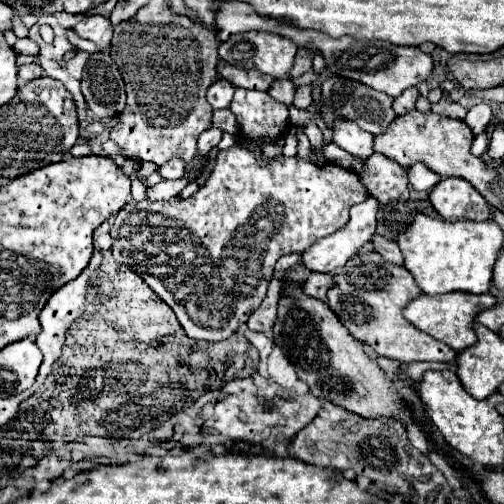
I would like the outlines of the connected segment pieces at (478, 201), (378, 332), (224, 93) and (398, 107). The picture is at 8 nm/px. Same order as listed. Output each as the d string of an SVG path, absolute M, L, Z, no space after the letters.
M441 178L431 194L431 204L445 220L489 220L491 210L481 194L461 178Z
M371 252L359 254L345 264L345 268L335 276L335 286L327 292L327 304L355 336L355 340L369 344L379 356L395 358L401 364L425 360L455 364L457 352L453 348L431 338L419 328L413 328L413 324L405 320L405 304L415 300L419 294L421 288L417 288L417 282L413 282L413 276L407 272L407 268L389 264L379 252Z
M217 78L207 90L207 100L213 108L227 108L231 98L233 98L233 90L235 90L233 84L229 84L227 80Z
M409 88L409 90L405 90L399 98L393 100L393 110L395 110L397 114L407 114L407 112L415 110L417 98L419 98L419 90L417 90L417 88Z

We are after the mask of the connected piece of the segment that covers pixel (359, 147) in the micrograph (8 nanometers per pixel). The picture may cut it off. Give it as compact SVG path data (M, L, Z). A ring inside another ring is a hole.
M337 120L331 128L333 142L353 156L367 160L373 152L373 134L361 130L353 120Z

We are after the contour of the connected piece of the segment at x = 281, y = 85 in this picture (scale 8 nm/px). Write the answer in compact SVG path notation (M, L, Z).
M285 78L285 80L275 80L273 86L269 88L269 96L273 96L277 102L281 104L287 104L291 106L293 98L295 98L295 90L297 86L291 82L291 78Z

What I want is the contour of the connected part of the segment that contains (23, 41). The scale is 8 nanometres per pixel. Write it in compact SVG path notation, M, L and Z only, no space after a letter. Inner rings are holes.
M17 38L17 42L15 42L13 48L15 48L17 54L33 54L33 56L39 56L39 46L31 38Z

